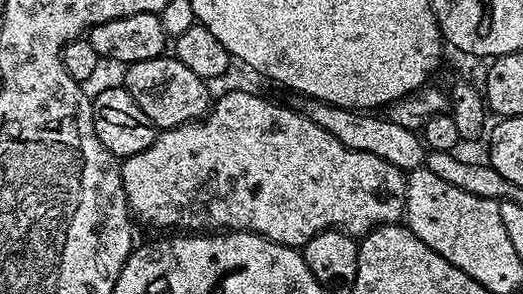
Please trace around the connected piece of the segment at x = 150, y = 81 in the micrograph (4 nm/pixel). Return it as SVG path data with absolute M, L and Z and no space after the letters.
M164 53L149 61L128 63L124 71L127 72L121 79L121 86L127 90L129 97L133 97L133 101L137 101L137 105L141 105L145 117L153 121L156 129L180 127L183 123L202 120L213 102L213 94L207 88L210 87L208 80L197 77L197 73L181 65L181 61L170 54Z

